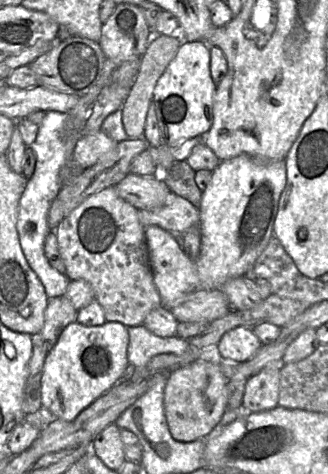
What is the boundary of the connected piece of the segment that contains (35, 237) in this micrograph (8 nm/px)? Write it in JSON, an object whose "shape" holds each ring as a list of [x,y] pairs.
{"shape":[[[50,111],[47,112],[39,125],[37,138],[29,146],[36,155],[36,167],[20,199],[16,222],[24,256],[31,269],[42,282],[49,299],[64,295],[71,281],[67,275],[58,272],[50,265],[44,253],[45,239],[51,232],[48,226],[48,212],[53,199],[62,186],[60,171],[65,163],[72,158],[73,150],[77,143],[76,138],[69,138],[66,134],[68,118],[69,114],[67,113]]]}

